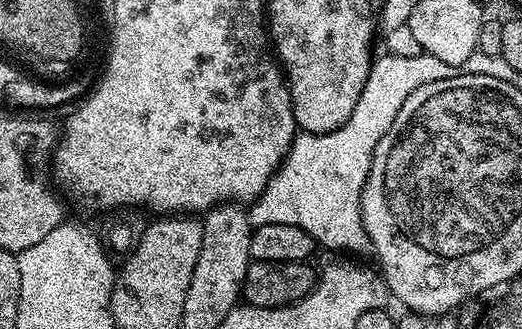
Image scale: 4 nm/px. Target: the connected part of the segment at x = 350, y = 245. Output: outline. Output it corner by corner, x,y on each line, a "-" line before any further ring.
382,53
379,59
377,56
370,64
364,93
360,93
360,101
356,101
356,109
352,109
352,117
348,117
344,125
326,135
313,135
307,131
295,134
286,160
278,166
277,173
249,208
251,228
260,225
296,225
304,229
304,233
308,233
319,248
327,247
327,252
349,253
354,257
362,257
358,255
369,252
370,238
362,220
362,190
370,172
376,145
380,145
380,137
392,129
392,121
396,121
396,113
400,113
400,105
404,105
404,101
408,101
408,97
416,93
420,85
450,79
455,73
455,67
440,61
440,57
425,53
416,57
398,57
389,53

